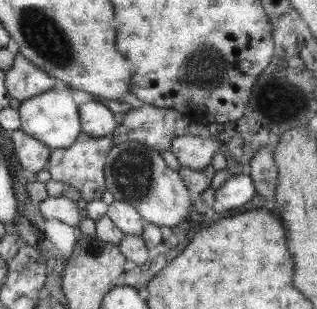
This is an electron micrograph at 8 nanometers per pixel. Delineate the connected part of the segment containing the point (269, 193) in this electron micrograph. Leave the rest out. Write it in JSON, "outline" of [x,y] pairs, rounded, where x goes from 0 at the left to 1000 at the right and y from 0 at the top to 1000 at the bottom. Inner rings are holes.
{"outline":[[[855,472],[814,482],[776,553],[789,566],[801,615],[826,638],[864,638],[877,553],[861,505],[864,479]]]}

